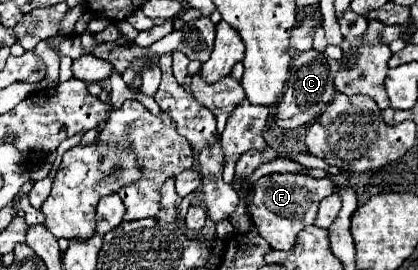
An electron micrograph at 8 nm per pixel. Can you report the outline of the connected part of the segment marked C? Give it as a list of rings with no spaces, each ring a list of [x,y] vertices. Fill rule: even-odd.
[[[307,50],[303,54],[299,54],[299,58],[291,64],[283,98],[275,110],[277,124],[283,128],[297,128],[297,126],[317,120],[321,116],[321,112],[325,110],[325,106],[335,96],[333,80],[335,80],[339,68],[341,68],[341,60],[333,60],[333,58],[325,56],[323,52]]]

